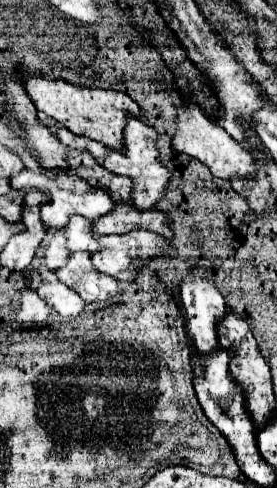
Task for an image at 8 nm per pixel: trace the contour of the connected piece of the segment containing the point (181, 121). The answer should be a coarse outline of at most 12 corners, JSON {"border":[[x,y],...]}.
{"border":[[178,92],[172,146],[206,164],[214,178],[256,176],[248,150],[184,106]]}

